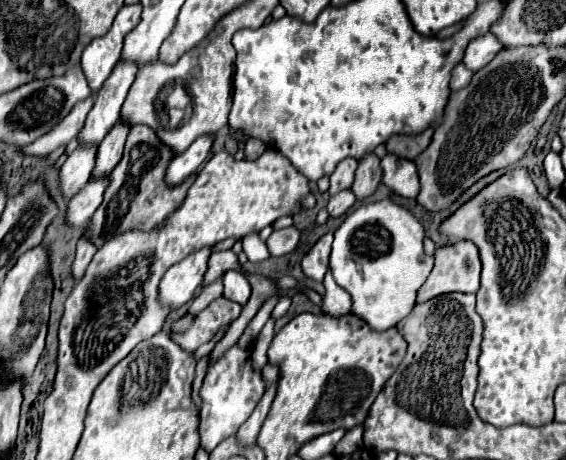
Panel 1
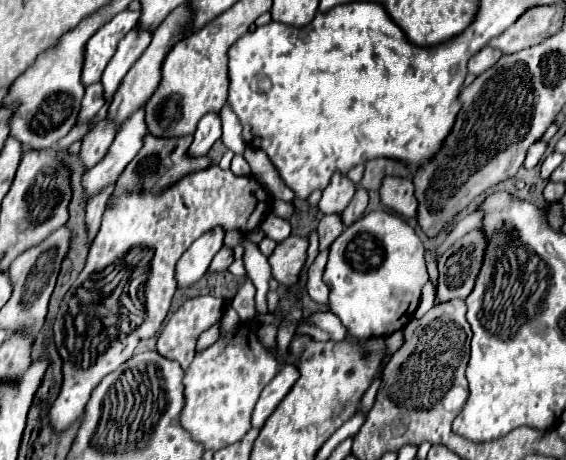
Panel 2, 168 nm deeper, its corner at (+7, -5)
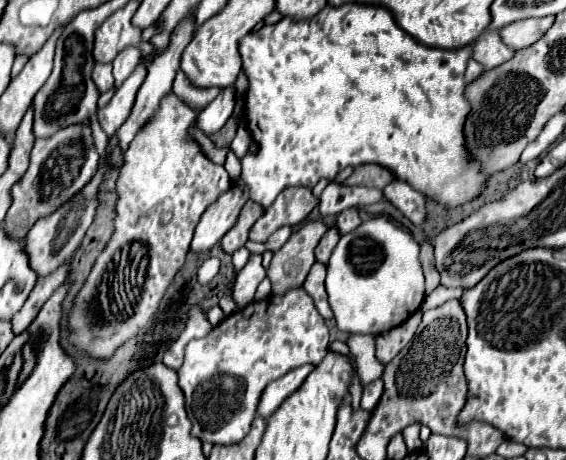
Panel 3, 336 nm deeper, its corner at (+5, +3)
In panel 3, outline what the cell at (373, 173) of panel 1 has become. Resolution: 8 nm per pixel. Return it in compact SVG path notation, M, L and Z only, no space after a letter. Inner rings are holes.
M357 207L345 209L345 211L339 213L339 217L337 217L337 227L339 227L341 235L347 233L347 231L353 231L355 227L359 227L359 223L361 223L361 219L359 219L359 209L357 209Z

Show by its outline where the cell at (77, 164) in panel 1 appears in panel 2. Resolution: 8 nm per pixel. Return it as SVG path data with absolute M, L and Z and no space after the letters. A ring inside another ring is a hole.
M101 119L101 123L97 123L85 137L83 137L83 147L81 147L81 161L85 163L85 167L93 167L95 163L99 163L103 159L103 155L107 153L109 145L113 143L115 137L115 123L111 119Z

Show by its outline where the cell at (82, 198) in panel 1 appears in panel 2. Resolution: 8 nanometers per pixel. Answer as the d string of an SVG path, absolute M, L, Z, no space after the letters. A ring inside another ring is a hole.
M141 107L125 123L121 123L121 127L119 127L107 155L101 159L101 163L97 163L95 167L91 167L85 173L83 185L85 185L85 191L89 193L89 197L95 195L97 191L101 191L103 187L107 187L109 183L117 181L121 171L129 165L129 161L133 161L133 157L141 149L145 135L147 135L145 107Z

